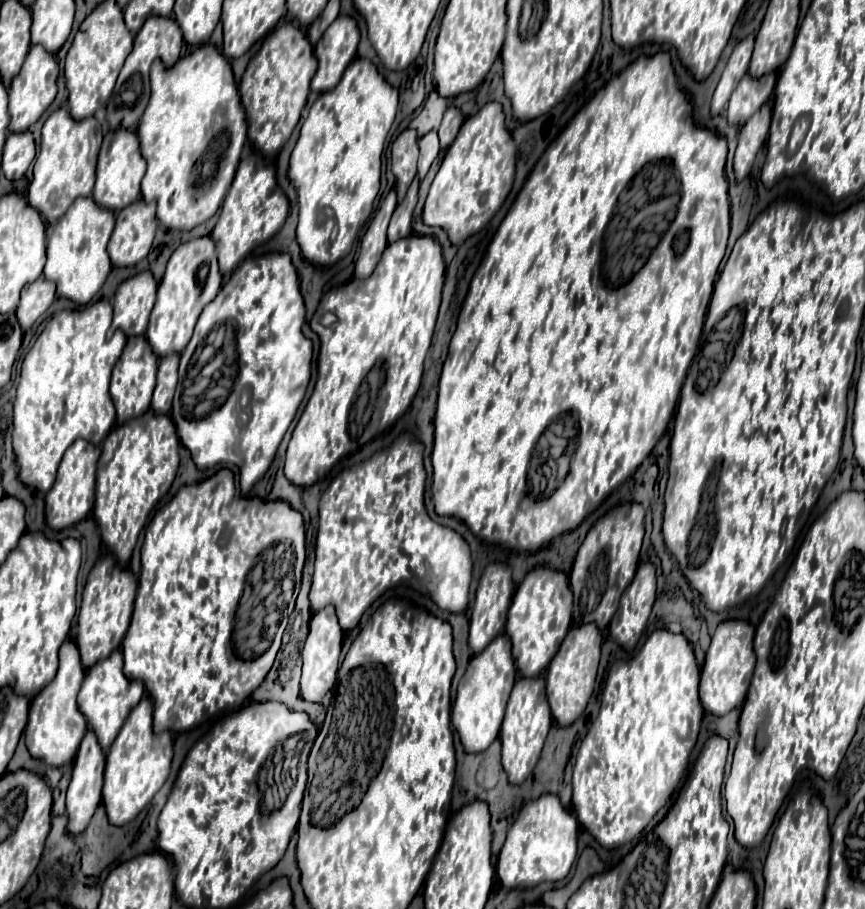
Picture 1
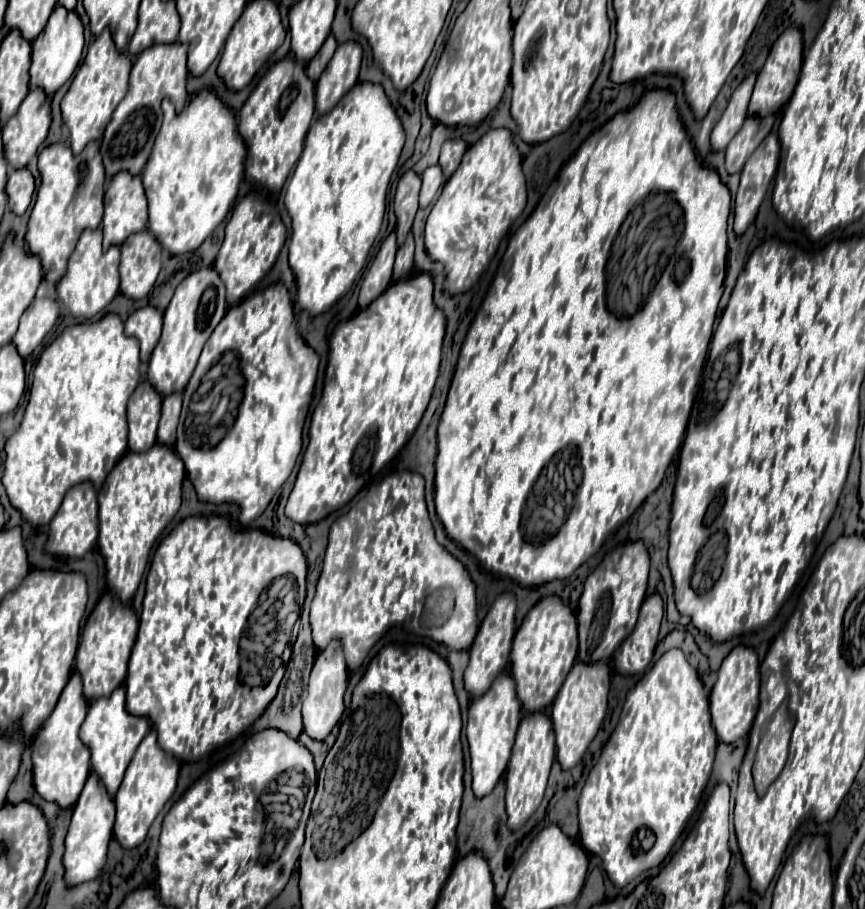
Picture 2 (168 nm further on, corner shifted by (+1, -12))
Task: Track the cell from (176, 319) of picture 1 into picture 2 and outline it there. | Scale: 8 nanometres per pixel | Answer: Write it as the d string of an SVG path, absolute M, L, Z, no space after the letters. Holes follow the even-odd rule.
M202 268L192 272L190 276L186 276L182 280L182 284L176 288L176 294L170 302L170 306L164 312L164 328L162 328L162 338L150 358L148 364L148 382L156 388L156 392L160 396L168 396L174 392L184 392L184 386L188 384L188 378L192 376L192 370L196 368L200 350L204 348L204 342L210 338L212 330L218 326L218 322L224 318L228 310L226 304L226 290L224 284L218 276L218 272L214 268ZM212 288L216 292L216 312L212 314L210 322L204 326L198 320L198 308L200 308L200 300L204 296L204 292Z

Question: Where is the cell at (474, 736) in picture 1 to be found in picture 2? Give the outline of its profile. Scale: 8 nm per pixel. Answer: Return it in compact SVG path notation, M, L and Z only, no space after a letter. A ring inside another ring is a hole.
M506 672L500 674L500 678L496 678L492 688L484 696L472 700L468 708L466 736L470 744L470 758L472 758L472 790L476 798L488 796L498 784L498 780L502 778L502 774L506 772L520 718L522 718L522 706L520 700L516 698L514 680Z

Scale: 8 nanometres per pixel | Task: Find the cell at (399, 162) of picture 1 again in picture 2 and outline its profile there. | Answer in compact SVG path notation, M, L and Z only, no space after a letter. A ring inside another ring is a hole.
M410 170L398 180L398 188L394 196L394 212L398 218L396 236L398 236L400 246L404 244L408 232L412 230L412 222L418 212L418 192L420 192L420 176L416 176Z

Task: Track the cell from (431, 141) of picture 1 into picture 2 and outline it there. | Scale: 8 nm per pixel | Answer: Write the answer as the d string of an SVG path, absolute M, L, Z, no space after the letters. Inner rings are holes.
M430 166L424 174L422 174L422 190L420 190L420 208L426 208L436 192L440 190L440 186L444 184L444 176L440 166Z

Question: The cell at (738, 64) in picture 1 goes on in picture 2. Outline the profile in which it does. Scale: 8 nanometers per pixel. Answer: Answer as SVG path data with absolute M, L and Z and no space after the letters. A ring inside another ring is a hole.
M750 74L748 78L742 80L742 84L732 94L728 108L724 110L720 122L716 124L716 128L712 132L712 150L714 152L724 152L728 148L728 142L738 134L740 126L744 124L746 112L748 112L748 102L750 102L752 88L754 88L754 80L756 80L756 76Z

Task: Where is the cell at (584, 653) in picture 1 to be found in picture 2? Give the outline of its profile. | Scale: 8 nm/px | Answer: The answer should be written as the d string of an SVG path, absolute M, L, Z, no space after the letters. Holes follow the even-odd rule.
M604 662L574 664L550 712L554 732L556 732L556 758L562 764L562 770L572 770L578 762L582 762L584 754L588 752L588 746L596 738L602 720L606 716L608 692L610 692L610 668Z

